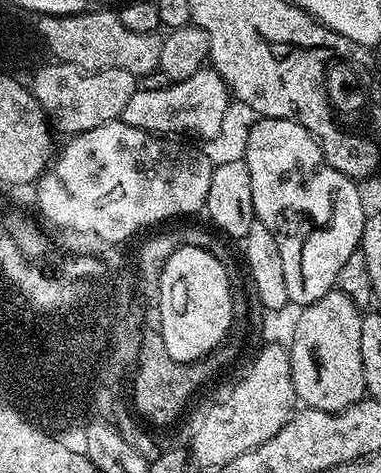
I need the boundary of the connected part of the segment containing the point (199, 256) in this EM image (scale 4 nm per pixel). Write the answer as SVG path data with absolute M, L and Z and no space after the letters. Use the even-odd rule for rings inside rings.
M181 246L173 251L161 271L164 333L175 357L206 356L226 342L230 331L230 283L226 268L201 247Z

